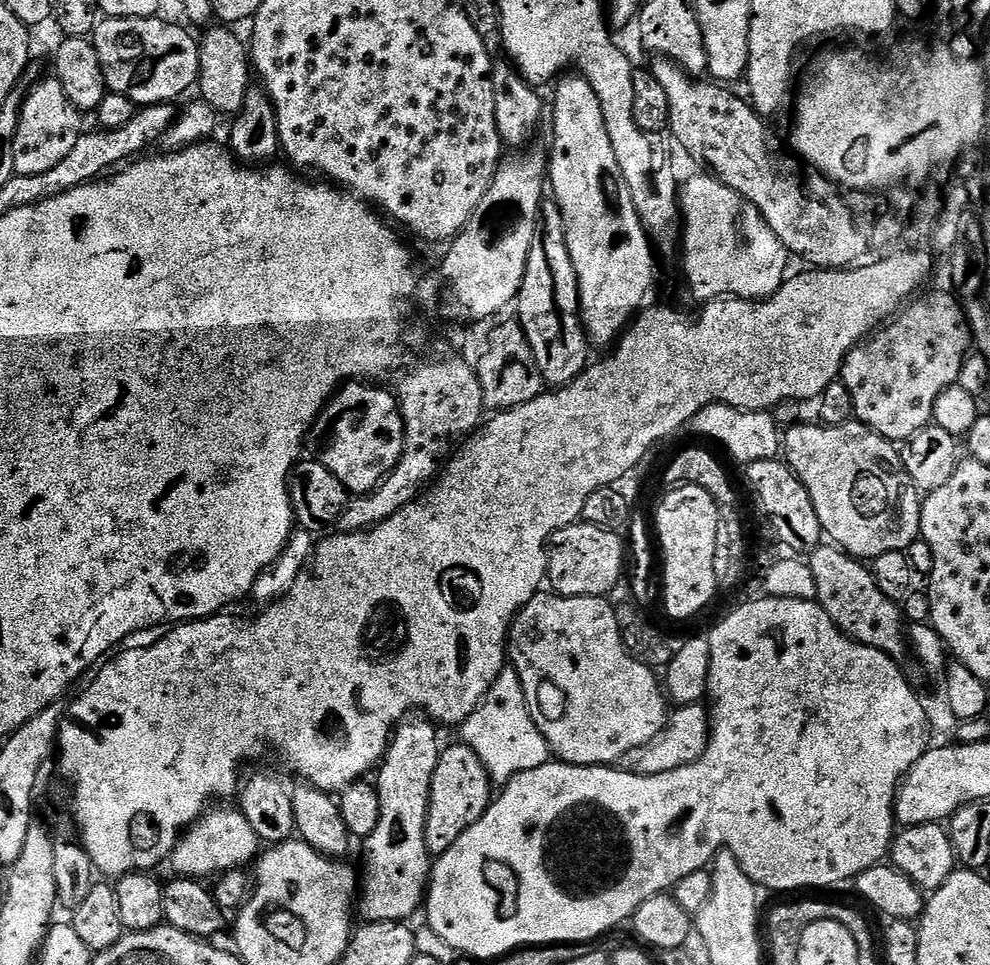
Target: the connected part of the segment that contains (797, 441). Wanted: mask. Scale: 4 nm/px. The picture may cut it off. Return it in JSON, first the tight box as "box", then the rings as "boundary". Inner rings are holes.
{"box":[782,423,908,562],"boundary":[[[801,423],[800,428],[792,428],[784,436],[784,456],[782,455],[782,460],[785,465],[794,473],[795,479],[800,480],[804,483],[804,488],[808,491],[808,496],[806,495],[807,503],[812,509],[812,514],[816,518],[816,523],[820,525],[821,533],[825,537],[828,536],[833,545],[839,551],[853,557],[859,558],[864,562],[871,562],[876,559],[877,556],[886,554],[887,552],[898,552],[907,549],[908,544],[908,524],[904,521],[904,508],[900,505],[900,488],[898,485],[892,481],[892,476],[883,468],[882,465],[876,461],[876,456],[872,452],[868,452],[868,448],[860,440],[855,440],[848,432],[843,432],[843,427],[837,426],[835,428],[815,428],[806,423]]]}

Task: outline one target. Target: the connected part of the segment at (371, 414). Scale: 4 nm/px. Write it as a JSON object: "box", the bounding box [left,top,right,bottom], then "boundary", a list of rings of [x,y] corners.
{"box":[310,382,404,497],"boundary":[[[348,382],[333,395],[325,404],[315,424],[310,429],[311,455],[342,482],[342,486],[349,494],[357,497],[374,491],[385,476],[391,473],[400,460],[401,450],[404,449],[404,426],[400,418],[397,399],[391,391],[379,392],[370,382]]]}

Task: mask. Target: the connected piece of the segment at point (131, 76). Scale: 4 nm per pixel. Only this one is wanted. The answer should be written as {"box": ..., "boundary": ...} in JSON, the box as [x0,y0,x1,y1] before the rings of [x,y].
{"box":[90,18,200,106],"boundary":[[[104,18],[97,23],[90,39],[96,45],[98,62],[102,66],[104,82],[109,93],[124,95],[136,106],[167,104],[195,85],[200,79],[200,46],[189,29],[168,25],[157,18]]]}

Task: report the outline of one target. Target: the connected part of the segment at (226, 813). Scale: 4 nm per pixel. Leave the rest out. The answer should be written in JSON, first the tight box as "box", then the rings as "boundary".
{"box":[170,806,262,882],"boundary":[[[216,806],[204,813],[191,828],[187,829],[176,841],[170,857],[170,865],[177,877],[194,880],[197,882],[207,881],[207,876],[219,878],[226,872],[234,872],[243,869],[243,864],[251,865],[257,859],[262,850],[262,841],[250,822],[235,807]]]}

